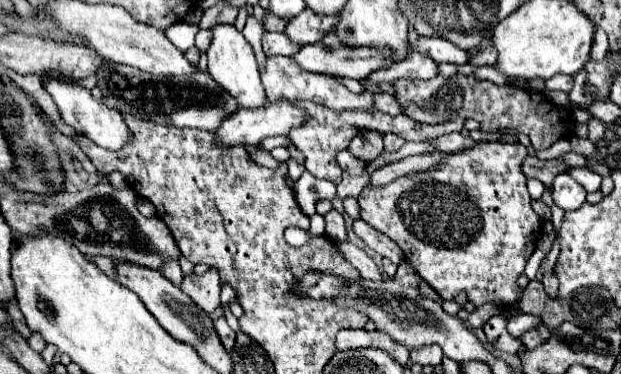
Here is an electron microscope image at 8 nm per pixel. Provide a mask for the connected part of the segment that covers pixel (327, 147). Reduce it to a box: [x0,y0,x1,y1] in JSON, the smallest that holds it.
[289,103,463,185]

